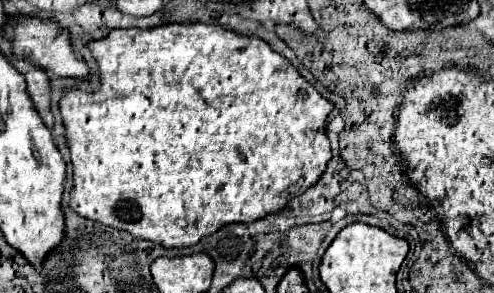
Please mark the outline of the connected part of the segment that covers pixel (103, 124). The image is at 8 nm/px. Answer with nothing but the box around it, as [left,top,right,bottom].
[59,23,333,249]

